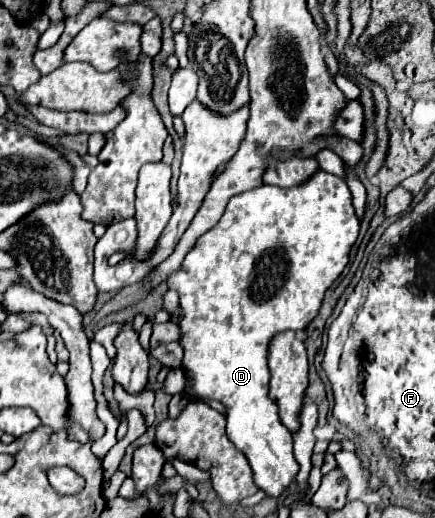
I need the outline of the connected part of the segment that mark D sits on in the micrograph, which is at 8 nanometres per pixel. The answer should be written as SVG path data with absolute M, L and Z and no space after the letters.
M319 170L297 188L259 186L233 196L221 220L197 240L193 250L185 256L183 268L167 280L167 286L179 292L185 312L179 322L183 332L179 342L185 348L183 368L189 376L195 376L195 388L201 396L219 400L227 406L227 436L247 456L255 486L269 498L279 498L297 474L293 436L279 422L275 402L267 396L267 350L271 338L283 330L301 332L313 322L325 292L347 266L357 236L359 220L345 180Z

